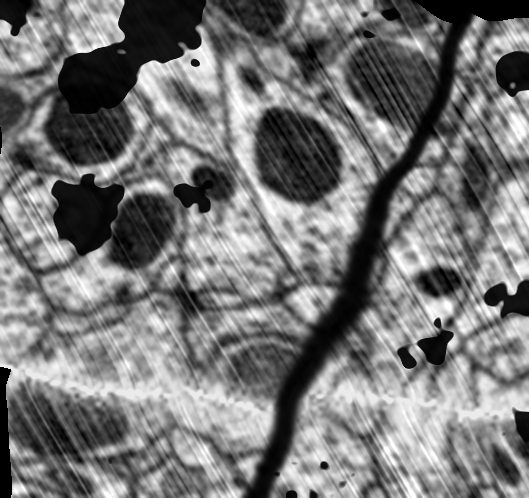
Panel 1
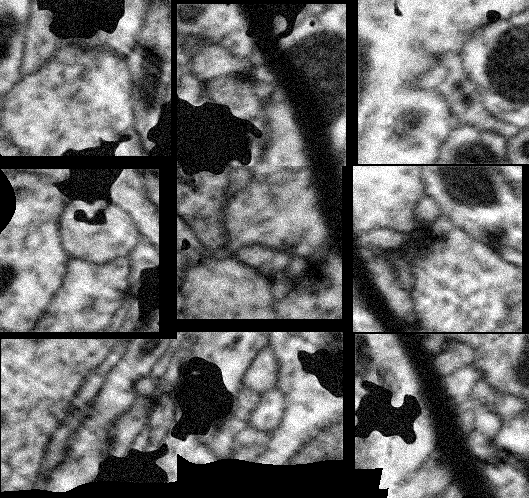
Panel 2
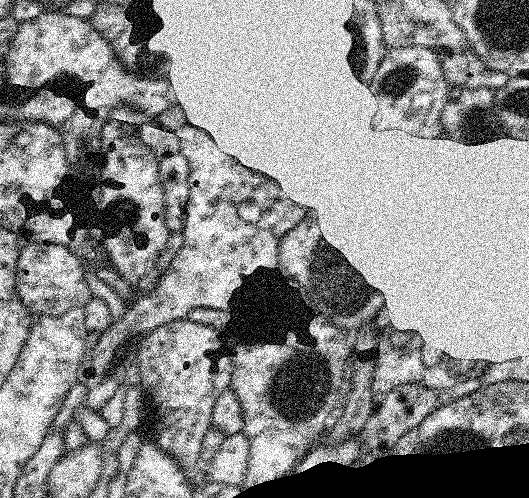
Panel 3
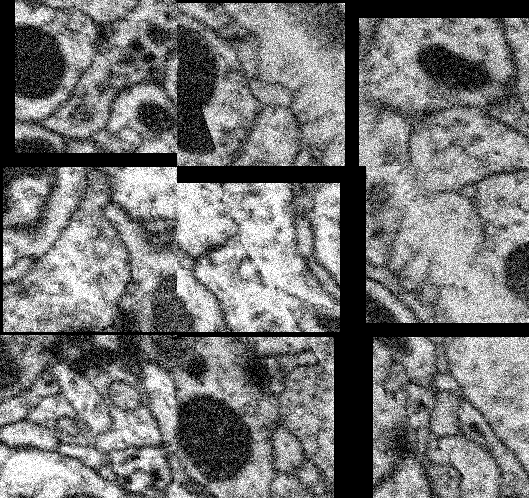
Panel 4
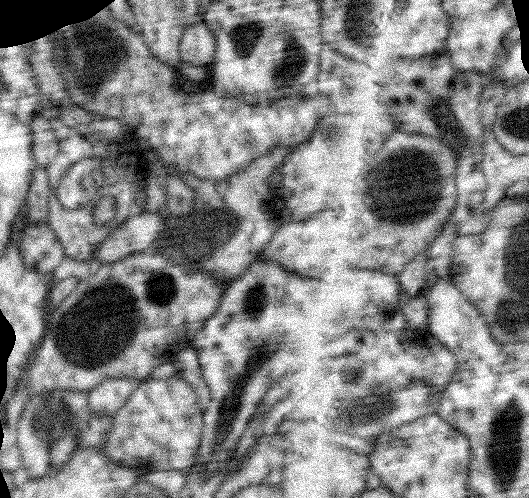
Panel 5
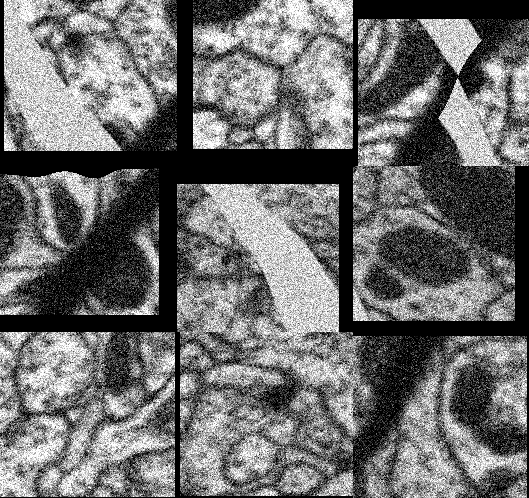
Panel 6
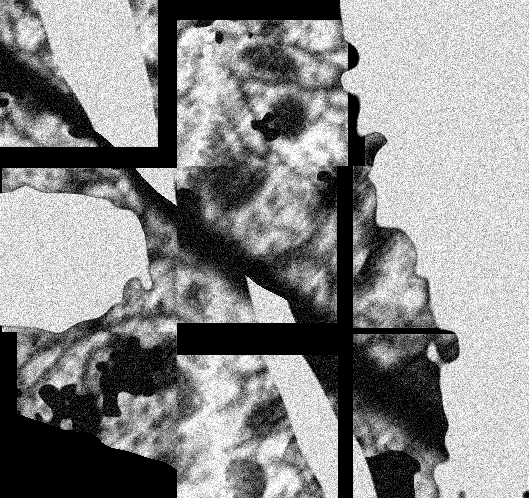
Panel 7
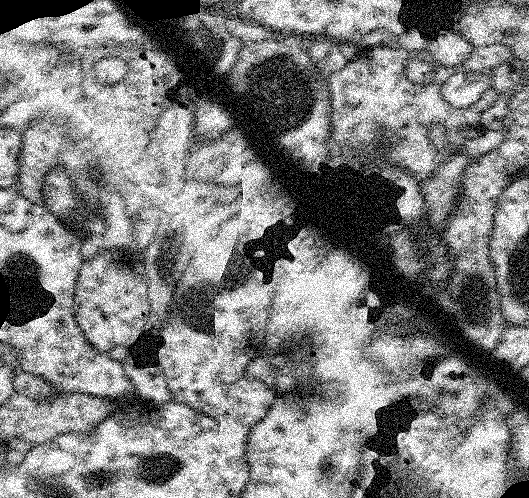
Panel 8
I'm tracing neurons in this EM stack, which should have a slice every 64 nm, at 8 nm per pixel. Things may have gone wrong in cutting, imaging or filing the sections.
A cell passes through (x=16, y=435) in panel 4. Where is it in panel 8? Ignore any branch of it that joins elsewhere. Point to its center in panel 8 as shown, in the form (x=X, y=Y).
(x=448, y=48)

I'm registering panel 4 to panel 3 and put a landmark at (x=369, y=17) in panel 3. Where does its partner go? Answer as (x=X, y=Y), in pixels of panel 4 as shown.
(x=174, y=50)

